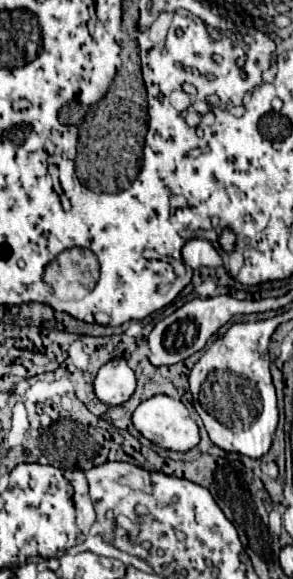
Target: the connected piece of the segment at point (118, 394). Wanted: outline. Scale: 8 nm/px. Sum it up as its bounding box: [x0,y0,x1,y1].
[95,358,135,406]

